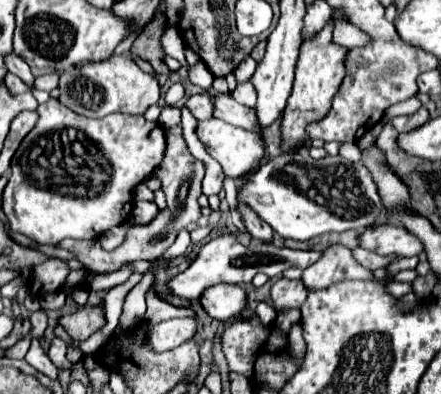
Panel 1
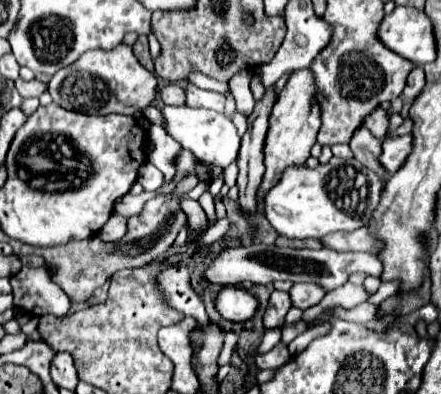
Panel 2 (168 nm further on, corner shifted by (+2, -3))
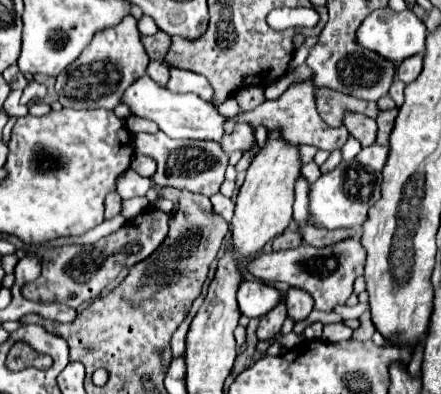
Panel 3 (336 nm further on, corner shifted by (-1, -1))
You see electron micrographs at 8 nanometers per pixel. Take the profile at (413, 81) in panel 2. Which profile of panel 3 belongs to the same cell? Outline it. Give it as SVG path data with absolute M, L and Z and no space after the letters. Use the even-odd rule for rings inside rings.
M415 54L401 62L401 66L397 70L397 78L403 80L405 84L409 84L411 80L415 80L415 76L419 76L419 68L421 68L421 54Z

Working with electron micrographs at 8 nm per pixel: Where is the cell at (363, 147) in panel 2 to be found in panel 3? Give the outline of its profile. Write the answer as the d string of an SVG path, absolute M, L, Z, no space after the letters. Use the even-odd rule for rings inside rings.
M347 112L343 116L343 126L349 130L351 136L355 136L361 146L371 146L377 136L377 124L373 118L357 114L357 112Z

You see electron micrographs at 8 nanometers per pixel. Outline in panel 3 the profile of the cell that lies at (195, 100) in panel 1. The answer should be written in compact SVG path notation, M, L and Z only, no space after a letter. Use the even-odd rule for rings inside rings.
M151 60L147 66L147 74L161 86L167 84L167 76L169 76L169 64L165 60Z

